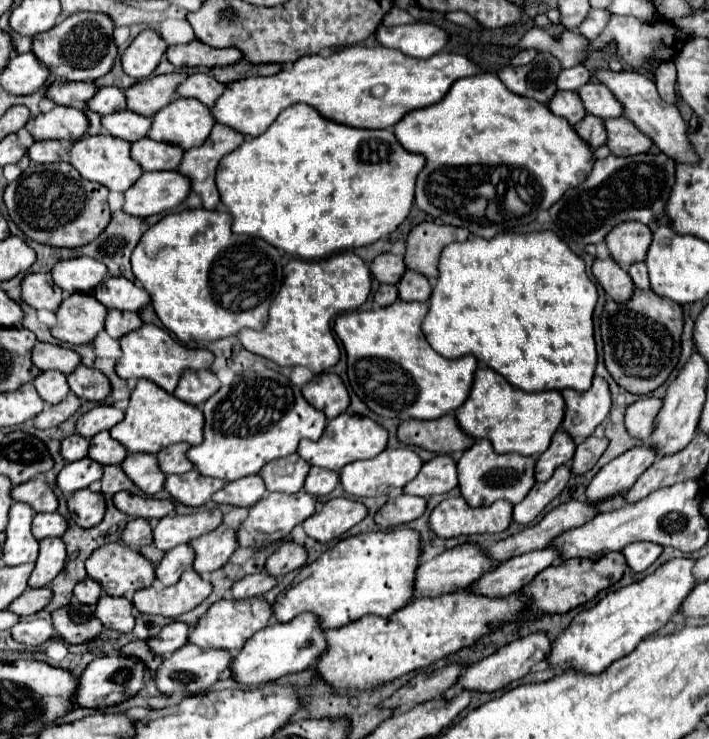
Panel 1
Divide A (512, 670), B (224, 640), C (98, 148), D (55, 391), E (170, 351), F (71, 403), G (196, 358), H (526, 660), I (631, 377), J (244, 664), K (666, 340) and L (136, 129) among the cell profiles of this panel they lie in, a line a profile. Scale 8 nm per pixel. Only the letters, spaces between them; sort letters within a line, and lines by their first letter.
A H
B
C
D
E G
F
I K
J
L

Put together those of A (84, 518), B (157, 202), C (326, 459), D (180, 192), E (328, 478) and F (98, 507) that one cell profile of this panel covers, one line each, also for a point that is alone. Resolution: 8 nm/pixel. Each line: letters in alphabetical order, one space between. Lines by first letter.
A F
B D
C
E

